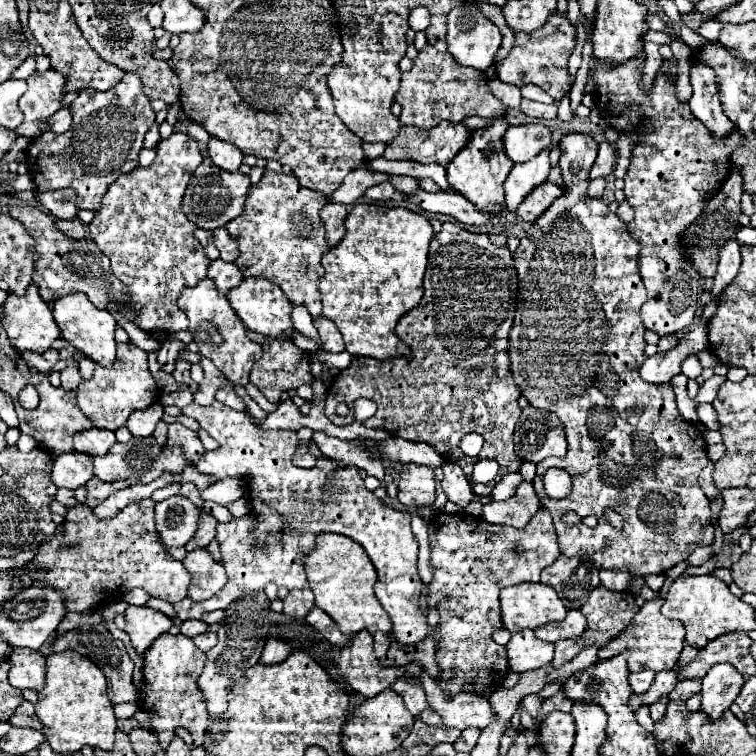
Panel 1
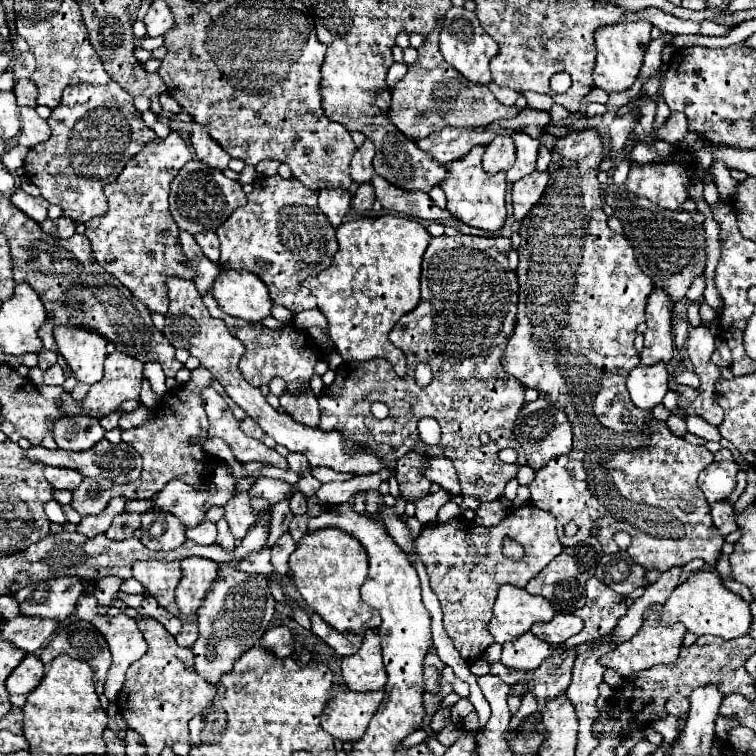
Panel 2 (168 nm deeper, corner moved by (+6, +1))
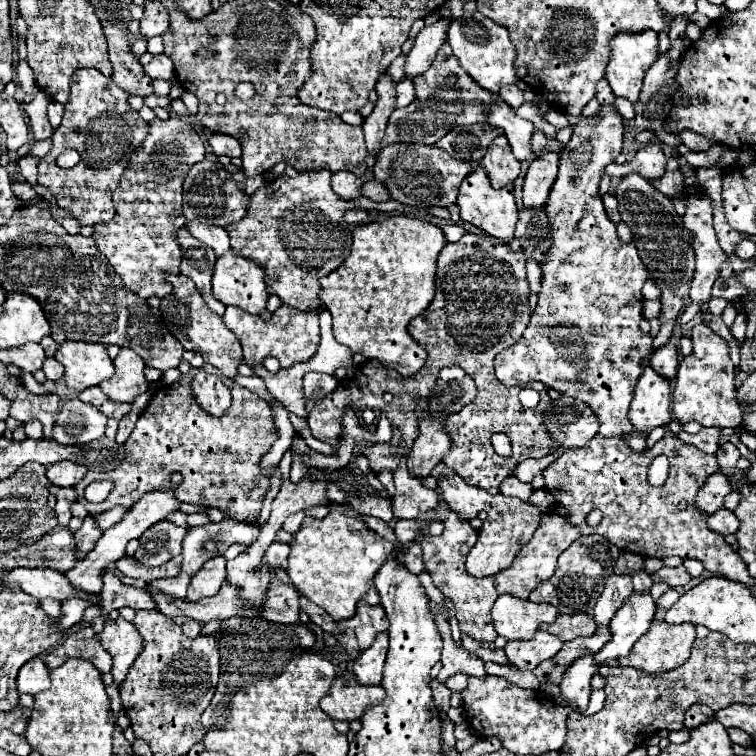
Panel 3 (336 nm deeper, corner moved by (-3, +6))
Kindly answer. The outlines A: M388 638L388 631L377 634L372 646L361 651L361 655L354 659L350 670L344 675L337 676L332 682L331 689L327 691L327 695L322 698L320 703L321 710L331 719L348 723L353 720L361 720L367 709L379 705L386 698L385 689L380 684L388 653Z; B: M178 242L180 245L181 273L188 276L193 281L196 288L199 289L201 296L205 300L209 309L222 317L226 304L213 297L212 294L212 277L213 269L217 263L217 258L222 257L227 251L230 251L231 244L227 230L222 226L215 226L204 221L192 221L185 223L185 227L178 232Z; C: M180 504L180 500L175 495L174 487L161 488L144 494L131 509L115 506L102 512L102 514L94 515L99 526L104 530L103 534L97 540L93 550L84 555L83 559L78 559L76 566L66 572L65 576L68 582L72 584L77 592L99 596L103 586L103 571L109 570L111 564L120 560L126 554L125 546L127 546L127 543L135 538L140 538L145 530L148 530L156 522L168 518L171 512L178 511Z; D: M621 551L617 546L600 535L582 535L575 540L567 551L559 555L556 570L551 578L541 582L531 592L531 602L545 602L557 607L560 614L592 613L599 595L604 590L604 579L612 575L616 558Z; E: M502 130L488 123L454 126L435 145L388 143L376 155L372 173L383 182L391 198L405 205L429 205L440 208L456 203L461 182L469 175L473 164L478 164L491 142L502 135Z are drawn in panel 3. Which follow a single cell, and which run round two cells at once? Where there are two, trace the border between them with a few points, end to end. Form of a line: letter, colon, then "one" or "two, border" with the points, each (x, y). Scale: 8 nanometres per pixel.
A: two, border (350, 668), (358, 682), (379, 685)
B: two, border (185, 226), (192, 235), (218, 256)
C: two, border (129, 509), (119, 521), (104, 530)
D: one
E: two, border (433, 145), (438, 145), (457, 159), (472, 164)

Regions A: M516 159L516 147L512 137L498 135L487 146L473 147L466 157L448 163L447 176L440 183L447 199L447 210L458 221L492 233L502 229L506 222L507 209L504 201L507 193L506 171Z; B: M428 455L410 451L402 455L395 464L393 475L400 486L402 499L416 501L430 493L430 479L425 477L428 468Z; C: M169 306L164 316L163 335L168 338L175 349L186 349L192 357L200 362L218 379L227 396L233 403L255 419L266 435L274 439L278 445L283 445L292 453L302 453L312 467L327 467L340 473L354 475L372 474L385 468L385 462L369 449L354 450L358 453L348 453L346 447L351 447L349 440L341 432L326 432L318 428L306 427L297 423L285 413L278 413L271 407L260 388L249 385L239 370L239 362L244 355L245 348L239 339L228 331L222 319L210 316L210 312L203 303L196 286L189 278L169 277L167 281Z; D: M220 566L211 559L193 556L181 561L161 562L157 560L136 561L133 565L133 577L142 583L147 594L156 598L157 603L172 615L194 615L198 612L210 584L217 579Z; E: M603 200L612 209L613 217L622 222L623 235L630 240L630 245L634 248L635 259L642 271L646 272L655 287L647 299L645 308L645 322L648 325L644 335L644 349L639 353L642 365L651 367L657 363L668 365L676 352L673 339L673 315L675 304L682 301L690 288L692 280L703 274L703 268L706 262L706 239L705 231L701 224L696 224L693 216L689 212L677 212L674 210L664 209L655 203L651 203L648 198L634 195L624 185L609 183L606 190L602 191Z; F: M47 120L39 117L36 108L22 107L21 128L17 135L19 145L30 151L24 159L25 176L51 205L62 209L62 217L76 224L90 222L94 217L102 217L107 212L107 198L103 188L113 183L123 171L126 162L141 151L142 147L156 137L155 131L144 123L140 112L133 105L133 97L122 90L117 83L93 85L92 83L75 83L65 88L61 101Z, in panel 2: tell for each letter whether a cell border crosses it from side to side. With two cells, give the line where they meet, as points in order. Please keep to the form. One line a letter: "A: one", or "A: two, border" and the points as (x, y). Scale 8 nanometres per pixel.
A: two, border (485, 146), (481, 155), (481, 166), (490, 175), (499, 171), (504, 172)
B: one
C: one
D: two, border (181, 561), (181, 577), (174, 591), (175, 604), (180, 614)
E: two, border (655, 288), (661, 287), (665, 294), (675, 303)
F: two, border (47, 120), (50, 130), (49, 137), (30, 149)

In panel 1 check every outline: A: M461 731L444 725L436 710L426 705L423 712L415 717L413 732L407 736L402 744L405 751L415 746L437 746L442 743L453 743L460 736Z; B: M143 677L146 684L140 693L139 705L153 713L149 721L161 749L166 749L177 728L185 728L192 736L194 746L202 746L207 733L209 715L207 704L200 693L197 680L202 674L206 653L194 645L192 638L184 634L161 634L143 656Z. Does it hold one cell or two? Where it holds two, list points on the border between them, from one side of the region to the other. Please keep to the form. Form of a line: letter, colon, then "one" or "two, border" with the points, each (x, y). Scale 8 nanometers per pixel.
A: two, border (417, 717), (429, 725), (444, 726)
B: one

